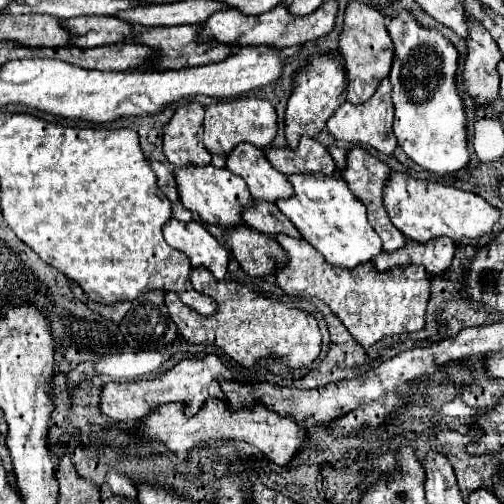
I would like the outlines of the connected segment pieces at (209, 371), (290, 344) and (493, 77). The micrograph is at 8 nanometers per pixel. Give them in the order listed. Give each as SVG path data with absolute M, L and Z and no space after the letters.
M207 354L205 358L193 358L193 360L181 360L177 366L173 366L169 372L151 378L151 380L135 380L135 382L109 382L103 386L101 392L101 412L109 416L113 422L133 422L145 418L157 404L171 404L171 402L183 402L185 404L185 416L193 416L201 410L201 404L209 398L221 398L219 378L235 380L231 372L221 366L221 360L215 354Z
M217 280L205 286L203 294L211 296L217 302L217 312L213 316L201 316L195 310L187 308L174 292L165 294L165 306L169 310L171 320L177 324L177 330L183 340L191 344L217 344L227 356L231 356L245 368L251 368L259 358L269 358L271 354L293 368L309 366L319 356L321 330L313 314L265 298L233 280Z
M469 14L465 16L469 24L469 36L465 38L467 58L463 64L463 84L467 94L473 96L479 104L491 102L499 96L499 72L497 62L501 60L501 52L493 42L491 34L477 24Z

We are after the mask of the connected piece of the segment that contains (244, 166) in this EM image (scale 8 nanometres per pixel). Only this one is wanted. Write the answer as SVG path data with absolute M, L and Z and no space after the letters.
M249 142L237 144L237 148L229 152L227 170L245 180L255 200L275 202L293 194L293 186L289 184L287 176L277 172L265 158L265 152Z

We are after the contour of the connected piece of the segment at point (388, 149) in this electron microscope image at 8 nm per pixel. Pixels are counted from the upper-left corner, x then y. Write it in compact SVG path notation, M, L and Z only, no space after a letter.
M386 77L377 92L365 102L365 104L341 104L337 112L327 120L327 130L337 138L337 140L347 140L347 142L359 142L363 146L375 148L383 154L391 154L397 146L395 136L393 136L393 104L391 104L391 83Z

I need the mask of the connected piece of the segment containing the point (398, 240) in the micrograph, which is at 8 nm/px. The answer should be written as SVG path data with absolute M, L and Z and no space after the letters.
M351 148L351 150L347 150L345 168L341 172L341 178L347 182L347 186L353 192L353 196L365 204L369 222L373 224L375 232L383 240L383 250L385 252L395 252L397 248L401 250L405 246L407 238L391 224L391 220L389 220L389 216L387 216L387 212L383 208L383 188L385 188L387 176L389 176L389 166L385 162L381 162L377 156L373 156L369 150L365 150L365 148Z

